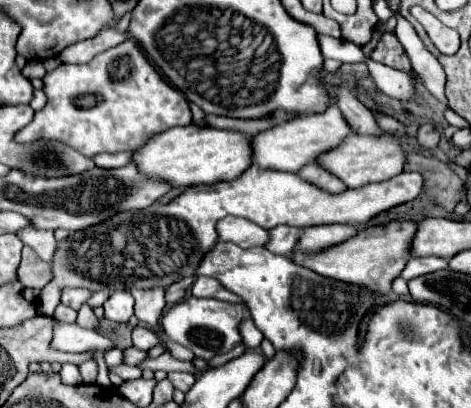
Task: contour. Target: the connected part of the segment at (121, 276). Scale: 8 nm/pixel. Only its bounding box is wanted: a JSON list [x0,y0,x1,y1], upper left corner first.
[37,165,423,315]

